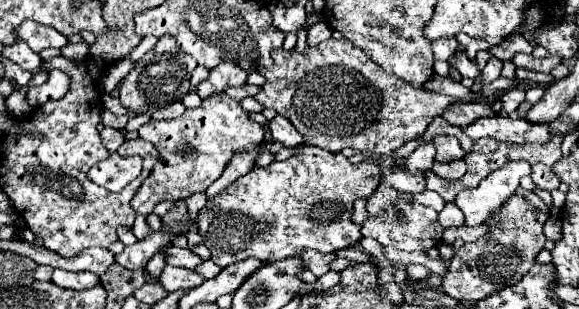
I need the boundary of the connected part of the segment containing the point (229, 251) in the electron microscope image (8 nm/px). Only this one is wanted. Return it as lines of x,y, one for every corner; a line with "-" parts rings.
305,144
301,154
253,168
215,200
209,200
199,212
199,234
211,250
211,260
221,268
251,256
261,262
275,262
307,248
327,254
361,240
359,226
351,222
353,202
373,196
379,184
379,166
351,164
343,154

